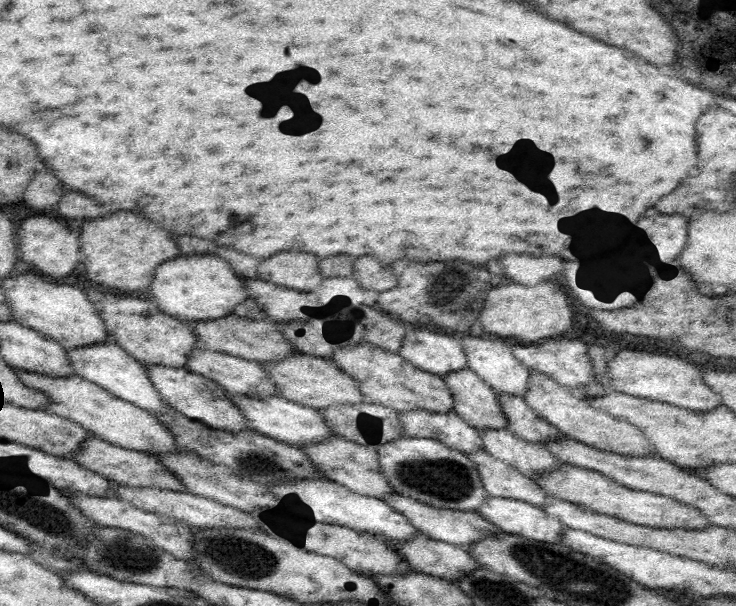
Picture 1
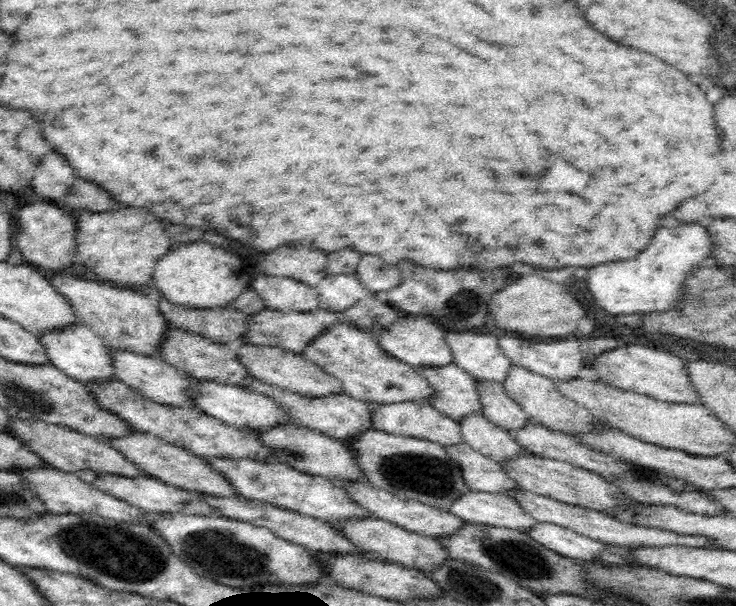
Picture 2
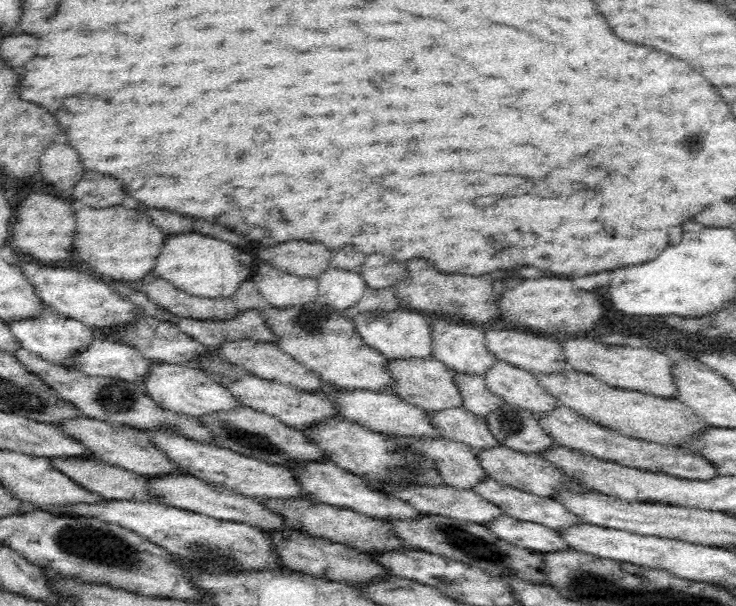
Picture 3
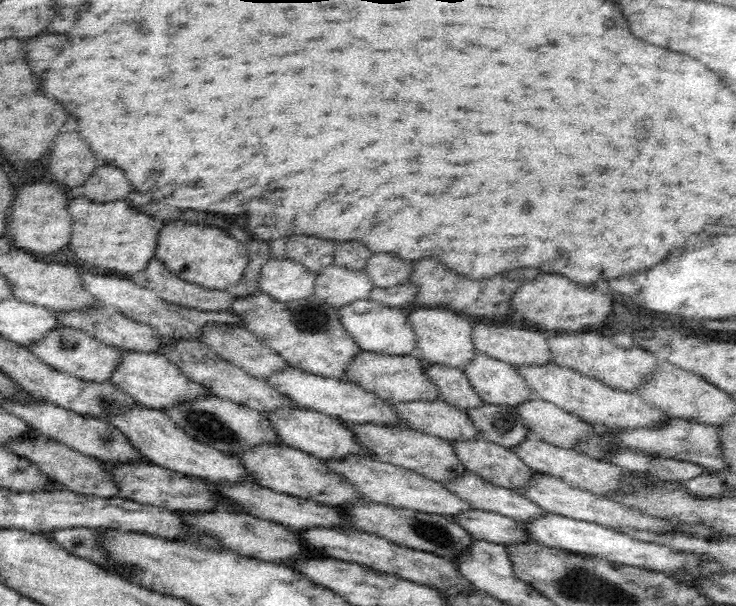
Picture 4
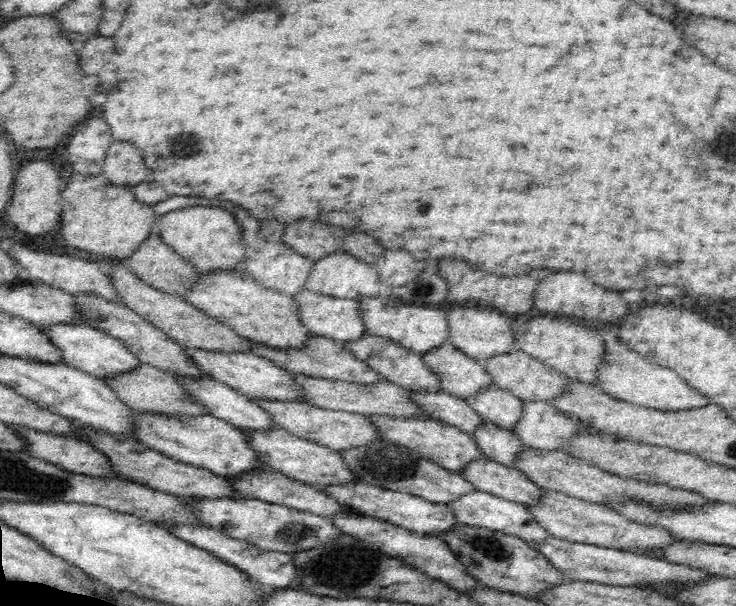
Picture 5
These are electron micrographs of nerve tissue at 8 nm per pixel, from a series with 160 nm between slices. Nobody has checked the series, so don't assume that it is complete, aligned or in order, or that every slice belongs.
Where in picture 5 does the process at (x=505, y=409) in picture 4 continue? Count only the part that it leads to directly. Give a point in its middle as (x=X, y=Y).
(x=441, y=406)

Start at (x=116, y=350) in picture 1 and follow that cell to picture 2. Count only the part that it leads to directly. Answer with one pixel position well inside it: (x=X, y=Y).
(x=76, y=350)

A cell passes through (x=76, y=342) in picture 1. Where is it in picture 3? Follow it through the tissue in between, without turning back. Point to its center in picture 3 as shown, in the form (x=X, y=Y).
(x=0, y=288)

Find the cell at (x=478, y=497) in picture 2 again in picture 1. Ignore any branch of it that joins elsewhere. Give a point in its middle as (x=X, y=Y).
(x=515, y=517)

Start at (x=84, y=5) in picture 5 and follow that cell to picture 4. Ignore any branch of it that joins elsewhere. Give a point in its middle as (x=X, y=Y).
(x=26, y=15)

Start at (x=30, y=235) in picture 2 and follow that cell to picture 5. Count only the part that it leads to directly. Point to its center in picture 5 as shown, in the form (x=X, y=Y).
(x=36, y=200)

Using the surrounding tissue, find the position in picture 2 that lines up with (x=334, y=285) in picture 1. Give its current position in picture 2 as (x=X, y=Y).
(x=334, y=285)

